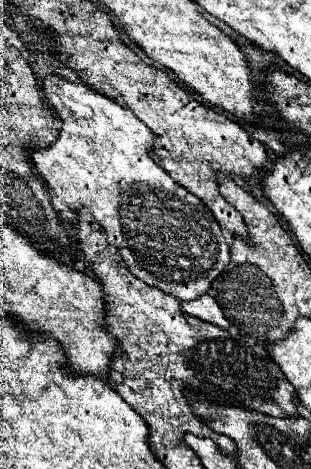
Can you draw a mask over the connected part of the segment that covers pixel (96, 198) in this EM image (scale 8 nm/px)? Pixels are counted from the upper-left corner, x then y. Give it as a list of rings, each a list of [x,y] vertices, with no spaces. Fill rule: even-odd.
[[[48,76],[44,94],[60,116],[62,128],[56,144],[32,152],[32,160],[56,198],[72,212],[82,208],[90,210],[94,220],[106,230],[108,242],[120,248],[120,256],[128,270],[142,282],[156,286],[178,300],[196,300],[206,294],[216,276],[228,266],[230,246],[212,212],[154,162],[150,152],[158,136],[154,136],[154,132],[130,110],[120,108],[112,98],[90,90],[84,84],[68,82],[62,76]]]

